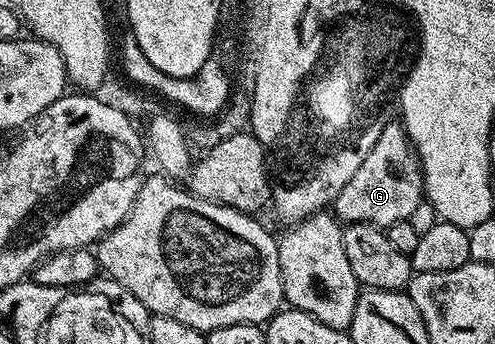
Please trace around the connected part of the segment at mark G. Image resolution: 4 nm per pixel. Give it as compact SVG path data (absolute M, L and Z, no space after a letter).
M390 120L383 128L381 135L375 138L371 152L367 152L367 160L351 176L351 181L343 187L343 192L331 204L331 210L342 223L366 222L372 226L388 228L396 222L407 222L411 212L415 212L416 206L423 201L425 182L421 179L421 161L417 159L417 151L405 135L405 127L400 121Z

